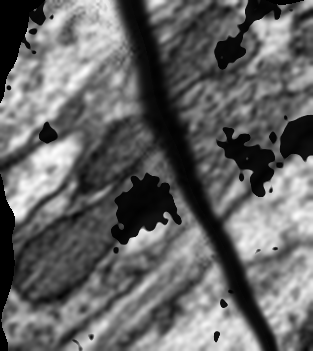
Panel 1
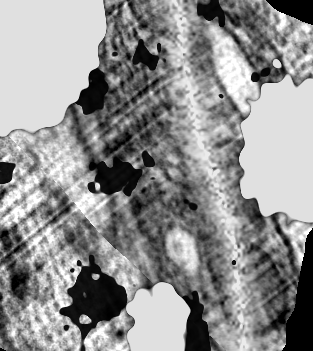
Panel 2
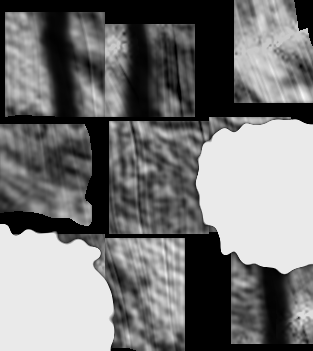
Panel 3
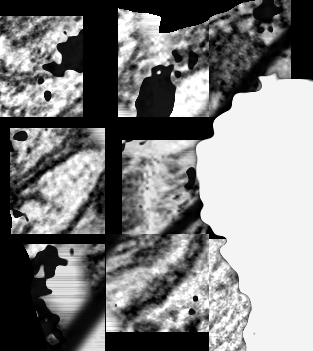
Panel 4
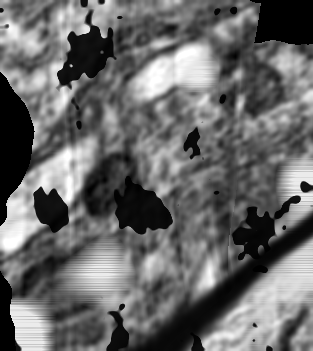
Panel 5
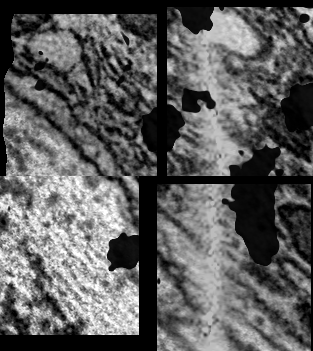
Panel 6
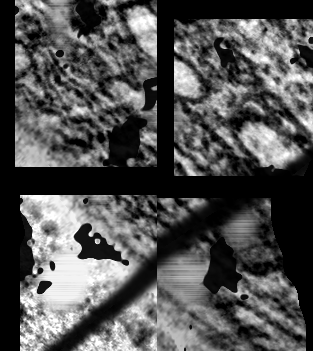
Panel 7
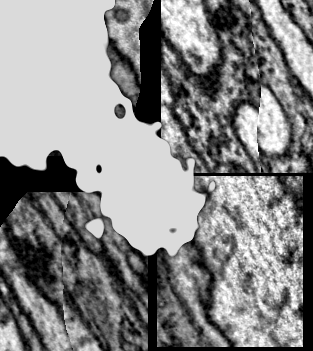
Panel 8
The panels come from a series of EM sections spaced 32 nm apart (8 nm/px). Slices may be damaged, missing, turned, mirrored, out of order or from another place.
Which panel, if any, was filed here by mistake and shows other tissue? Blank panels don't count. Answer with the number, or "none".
none

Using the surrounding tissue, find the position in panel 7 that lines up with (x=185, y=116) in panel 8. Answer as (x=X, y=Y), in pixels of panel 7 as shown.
(x=243, y=65)

